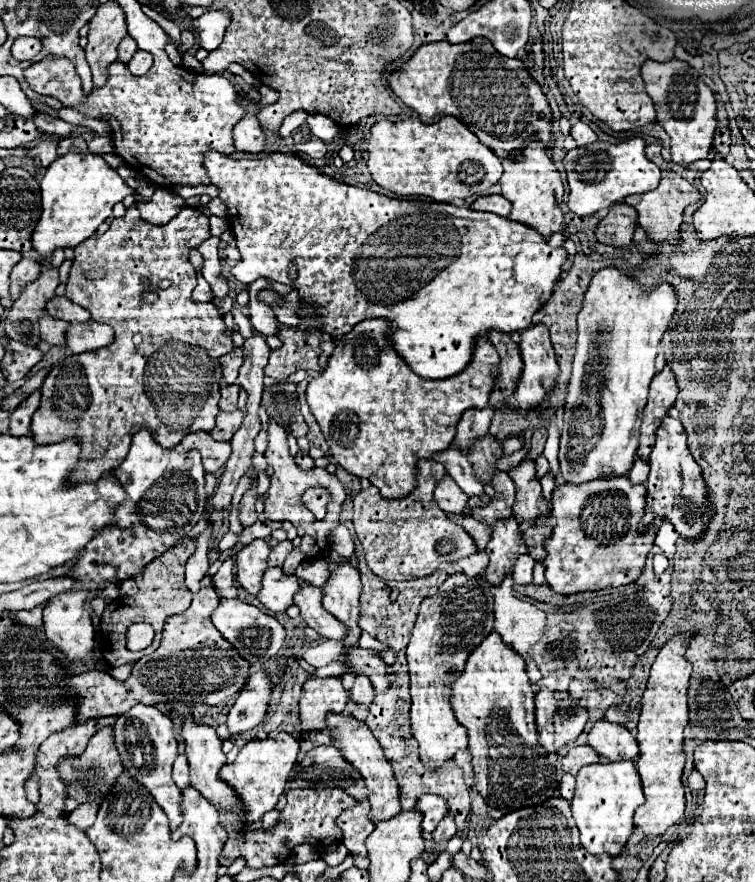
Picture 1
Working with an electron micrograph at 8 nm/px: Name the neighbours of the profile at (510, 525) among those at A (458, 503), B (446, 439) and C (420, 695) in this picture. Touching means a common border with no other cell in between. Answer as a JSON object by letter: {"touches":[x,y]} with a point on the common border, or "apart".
{"A":"apart","B":"apart","C":{"touches":[488,581]}}

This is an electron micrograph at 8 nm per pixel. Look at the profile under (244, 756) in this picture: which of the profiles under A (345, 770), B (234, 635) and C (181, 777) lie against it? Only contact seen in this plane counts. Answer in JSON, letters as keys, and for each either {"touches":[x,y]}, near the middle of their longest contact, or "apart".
{"A":{"touches":[293,768]},"B":"apart","C":"apart"}

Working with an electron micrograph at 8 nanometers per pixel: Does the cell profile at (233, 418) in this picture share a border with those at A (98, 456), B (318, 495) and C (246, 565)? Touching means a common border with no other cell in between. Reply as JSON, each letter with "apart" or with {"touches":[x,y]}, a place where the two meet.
{"A":{"touches":[215,420]},"B":"apart","C":"apart"}

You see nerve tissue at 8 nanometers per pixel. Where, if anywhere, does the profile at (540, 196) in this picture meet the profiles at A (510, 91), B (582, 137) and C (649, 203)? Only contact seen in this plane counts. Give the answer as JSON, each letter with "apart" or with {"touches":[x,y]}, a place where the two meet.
{"A":{"touches":[527,146]},"B":"apart","C":"apart"}

